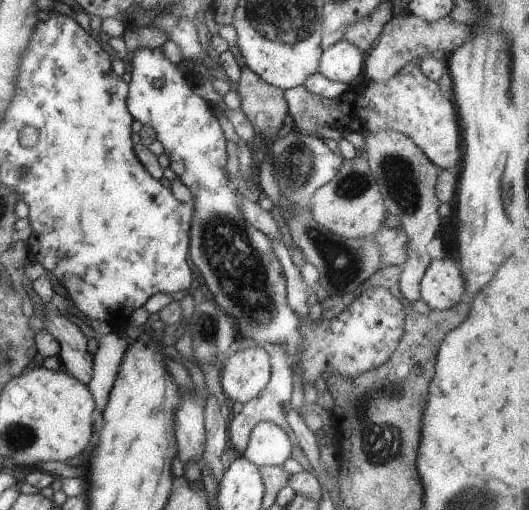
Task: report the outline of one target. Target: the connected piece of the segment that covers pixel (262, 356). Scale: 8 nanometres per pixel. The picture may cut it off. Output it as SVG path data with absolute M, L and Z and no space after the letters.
M260 345L247 347L234 353L220 369L221 386L229 402L240 401L245 404L258 397L270 381L271 369L270 354Z

